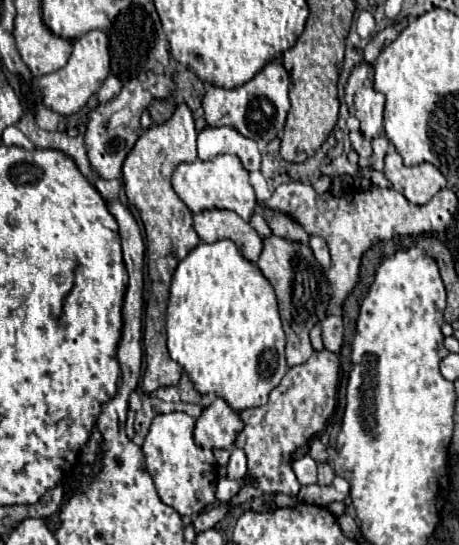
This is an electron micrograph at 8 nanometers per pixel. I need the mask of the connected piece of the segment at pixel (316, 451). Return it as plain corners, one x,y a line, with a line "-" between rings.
315,437
311,441
311,451
309,455
315,459
315,461
325,461
327,459
327,451
325,451
325,445
319,441
319,437

